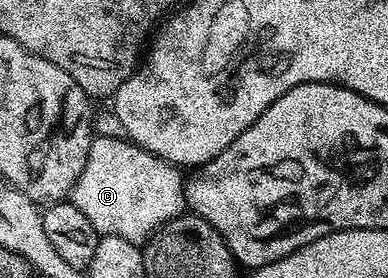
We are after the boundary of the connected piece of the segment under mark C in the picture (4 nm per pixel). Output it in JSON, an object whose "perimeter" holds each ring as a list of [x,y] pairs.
{"perimeter":[[[95,136],[86,167],[72,188],[70,201],[89,218],[98,235],[122,237],[140,245],[186,207],[185,180],[175,164],[143,150],[131,140]]]}

